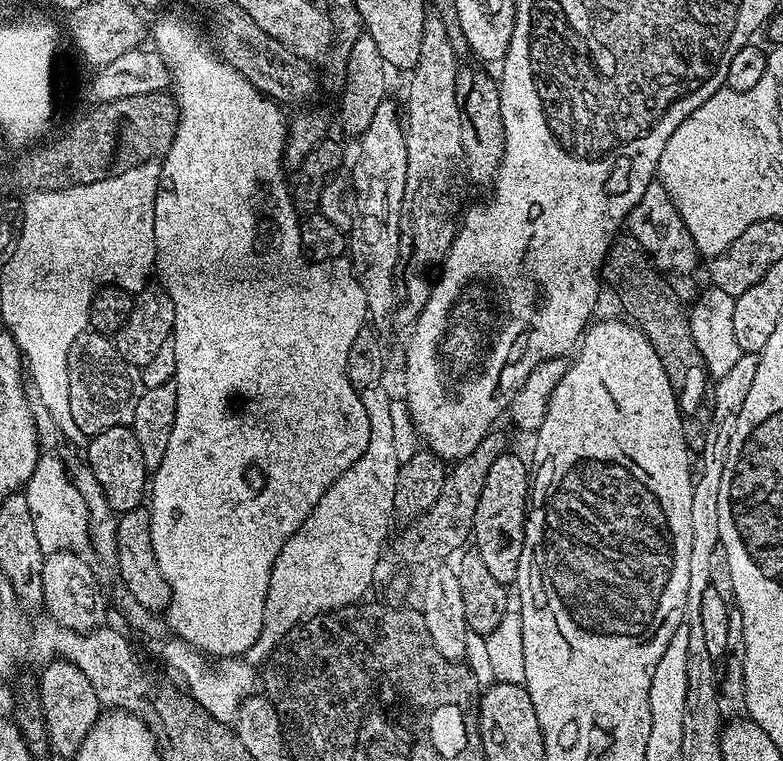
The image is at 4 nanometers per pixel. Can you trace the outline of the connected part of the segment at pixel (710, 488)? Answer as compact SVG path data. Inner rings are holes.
M741 354L733 369L719 377L710 392L712 397L710 434L706 434L706 446L702 450L704 465L698 468L690 498L690 590L686 594L684 617L678 626L679 632L688 632L688 636L692 636L692 666L714 666L714 661L706 651L706 642L702 639L702 594L710 587L708 583L710 554L714 554L714 550L720 547L718 482L722 482L722 466L726 466L726 450L730 446L734 426L738 426L738 414L742 414L746 394L750 394L750 386L754 383L754 373L758 371L759 361L759 355Z

